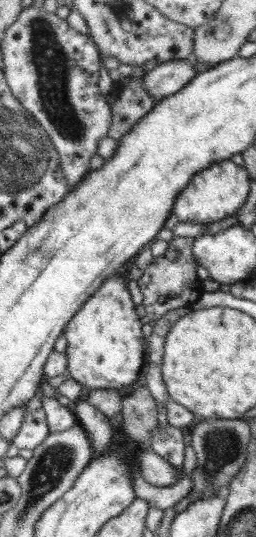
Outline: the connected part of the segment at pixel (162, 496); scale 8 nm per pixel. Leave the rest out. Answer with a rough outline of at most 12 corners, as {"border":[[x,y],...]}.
{"border":[[133,467],[133,492],[151,508],[176,507],[193,486],[186,473],[173,485],[145,481]]}

